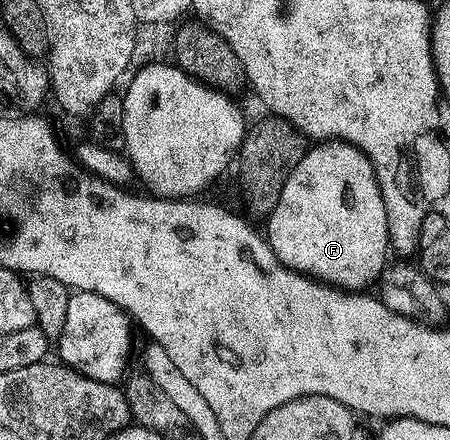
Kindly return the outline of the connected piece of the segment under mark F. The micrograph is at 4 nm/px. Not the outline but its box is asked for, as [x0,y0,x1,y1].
[267,140,391,292]

